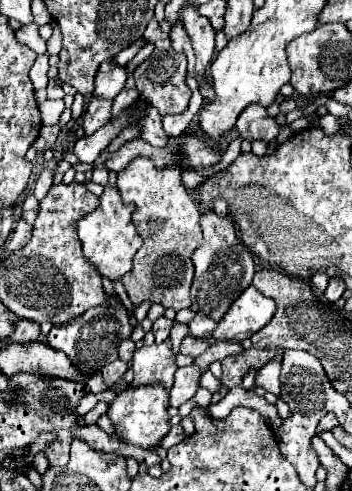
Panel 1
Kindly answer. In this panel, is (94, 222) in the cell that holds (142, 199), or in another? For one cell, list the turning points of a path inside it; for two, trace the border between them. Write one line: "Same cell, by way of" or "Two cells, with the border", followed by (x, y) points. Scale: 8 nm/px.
Two cells, with the border (116, 187), (119, 190), (123, 203), (134, 206), (132, 222), (135, 224), (137, 233), (142, 239), (142, 247), (137, 251), (133, 265)

